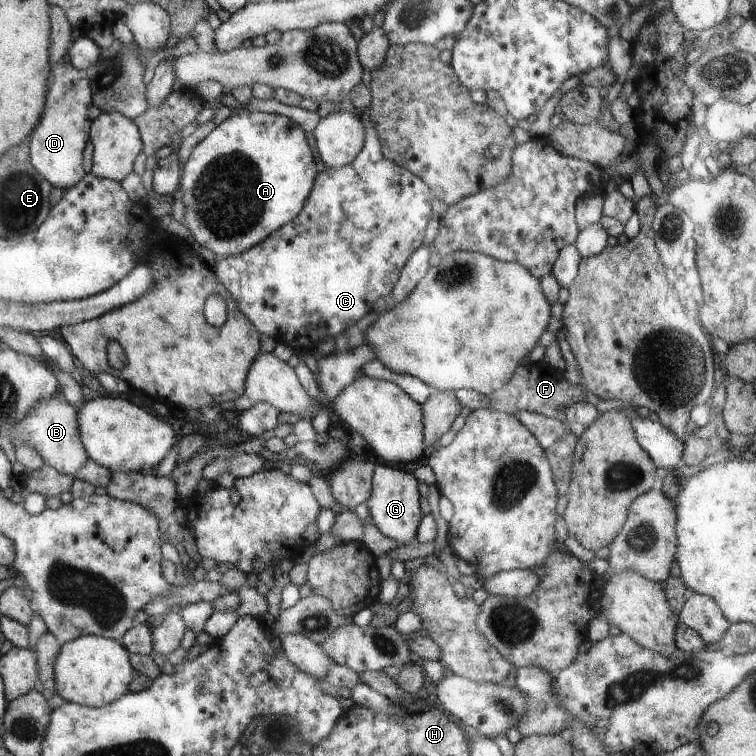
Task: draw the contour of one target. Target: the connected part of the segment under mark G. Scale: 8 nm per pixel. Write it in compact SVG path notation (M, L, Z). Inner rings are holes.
M375 464L373 472L373 488L367 505L369 508L369 516L372 522L376 525L376 528L396 540L398 544L403 546L408 545L410 540L416 539L418 535L418 524L420 524L420 494L418 494L418 488L416 488L416 478L412 474L406 474L406 472L400 472L400 470L394 470L394 468L388 468L388 466L380 466Z

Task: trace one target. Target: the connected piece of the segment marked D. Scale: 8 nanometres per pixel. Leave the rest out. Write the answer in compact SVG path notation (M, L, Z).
M64 63L56 64L52 68L52 76L52 88L48 88L48 112L44 112L40 128L32 132L30 148L36 172L60 192L64 192L84 180L88 173L84 168L84 151L89 142L92 122L100 116L102 110L95 104L91 76L87 70L78 70Z

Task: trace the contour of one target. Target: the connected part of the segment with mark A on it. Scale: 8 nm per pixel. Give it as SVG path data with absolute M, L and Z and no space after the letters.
M240 109L236 114L231 114L226 120L220 123L192 150L187 162L184 164L183 182L180 183L180 194L184 203L184 216L186 218L183 223L194 236L196 242L204 248L208 248L210 252L214 252L217 259L226 258L226 256L236 256L256 247L265 238L268 238L274 230L282 228L286 222L294 220L298 213L302 211L302 206L306 206L307 200L311 196L312 187L315 186L314 176L316 176L316 166L312 160L312 152L308 148L308 142L304 138L302 128L298 123L292 122L290 118L284 118L284 115L276 113L261 113L260 111L251 112L248 109Z

